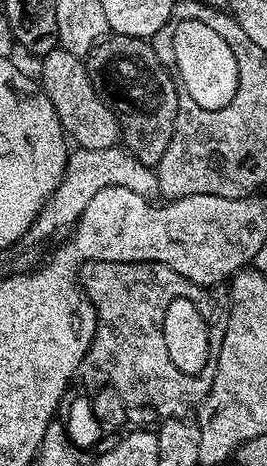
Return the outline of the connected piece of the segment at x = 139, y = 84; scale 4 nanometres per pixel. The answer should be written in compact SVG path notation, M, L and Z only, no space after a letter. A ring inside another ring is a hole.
M111 34L85 58L93 88L119 121L121 142L146 166L158 167L169 140L173 140L179 101L171 73L157 60L157 52L145 38Z

